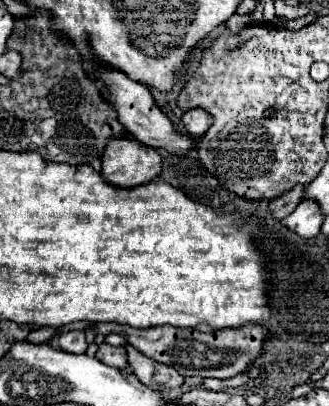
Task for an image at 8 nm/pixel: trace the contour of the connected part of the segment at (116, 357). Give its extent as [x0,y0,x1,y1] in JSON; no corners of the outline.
[95,343,127,369]

